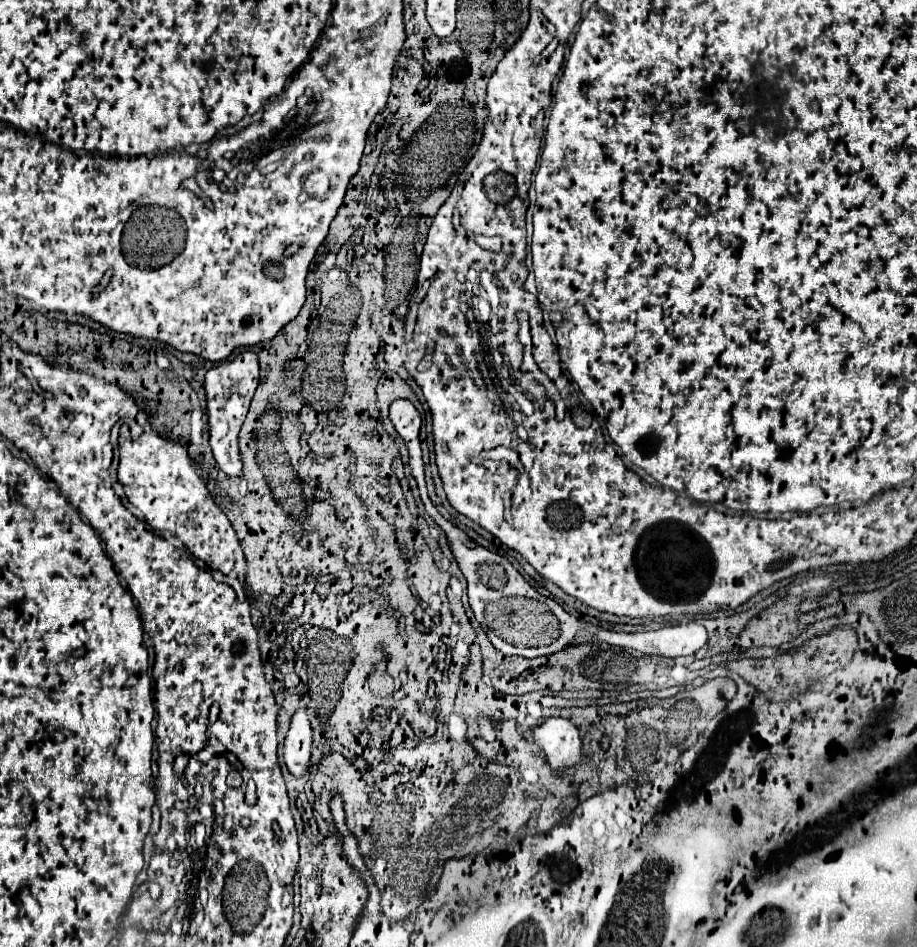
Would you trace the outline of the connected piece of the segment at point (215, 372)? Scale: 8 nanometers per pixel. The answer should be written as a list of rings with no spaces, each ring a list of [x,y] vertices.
[[[246,350],[238,354],[232,360],[222,362],[220,366],[214,366],[206,374],[206,396],[208,396],[208,418],[210,418],[210,446],[214,452],[214,458],[222,472],[228,476],[240,476],[242,474],[242,462],[238,454],[238,432],[244,424],[244,418],[250,408],[250,400],[254,396],[254,390],[260,382],[260,366],[258,356],[252,350]]]

